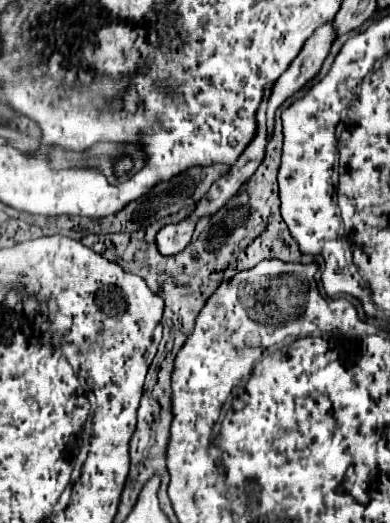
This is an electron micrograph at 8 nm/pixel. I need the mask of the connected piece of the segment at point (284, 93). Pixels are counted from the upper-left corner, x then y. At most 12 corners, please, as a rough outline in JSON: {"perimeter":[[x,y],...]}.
{"perimeter":[[326,22],[306,40],[268,100],[268,132],[276,108],[320,72],[334,38]]}

